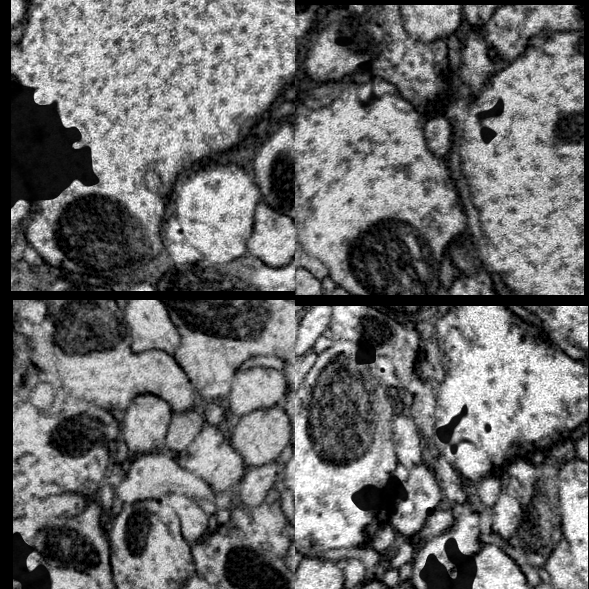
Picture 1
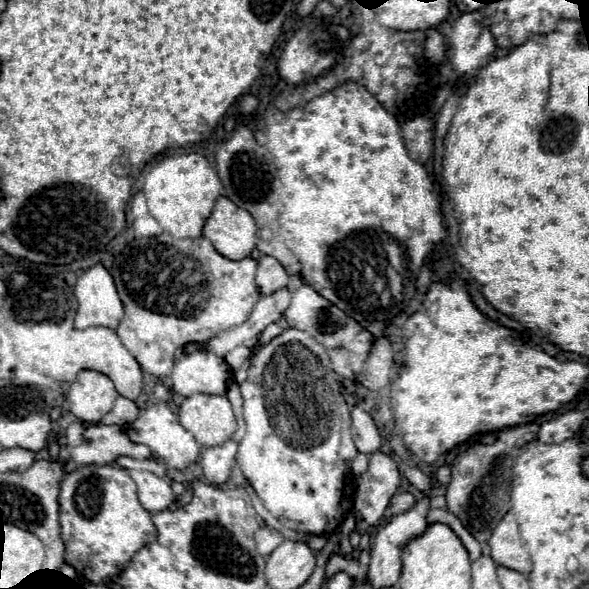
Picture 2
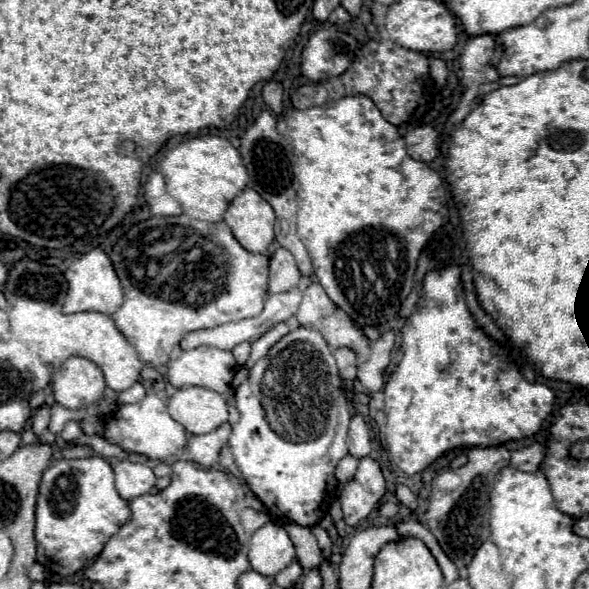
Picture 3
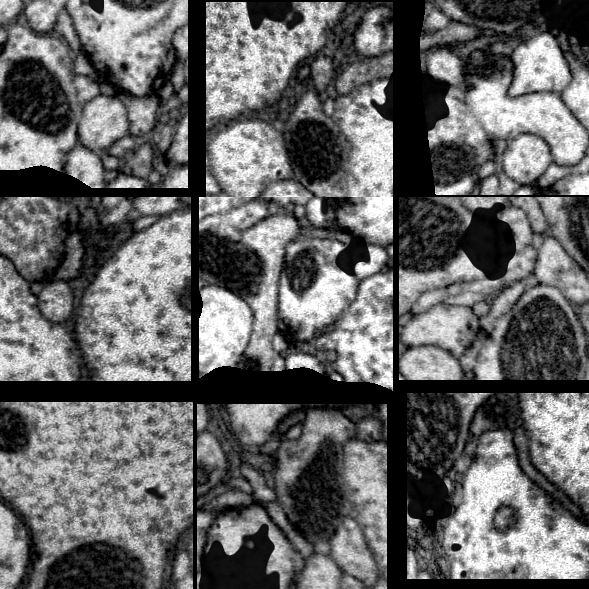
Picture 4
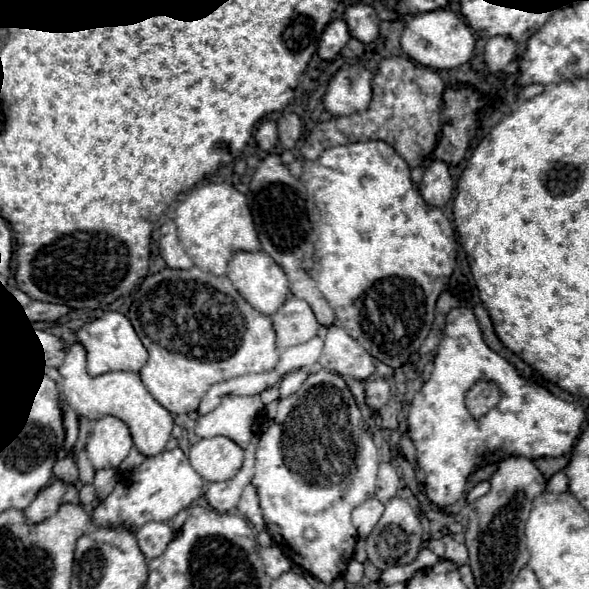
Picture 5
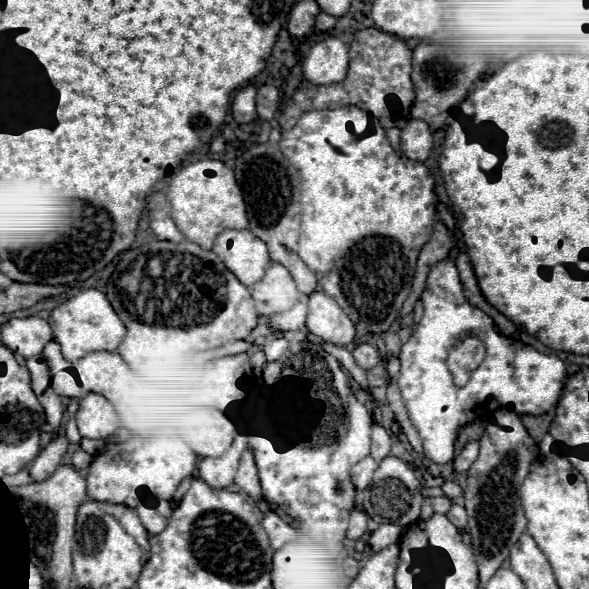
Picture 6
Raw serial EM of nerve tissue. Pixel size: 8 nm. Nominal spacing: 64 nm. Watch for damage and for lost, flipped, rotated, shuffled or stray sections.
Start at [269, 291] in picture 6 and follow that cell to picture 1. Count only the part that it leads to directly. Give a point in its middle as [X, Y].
[305, 287]

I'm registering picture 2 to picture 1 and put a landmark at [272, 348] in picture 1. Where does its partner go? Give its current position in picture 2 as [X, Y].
[211, 331]

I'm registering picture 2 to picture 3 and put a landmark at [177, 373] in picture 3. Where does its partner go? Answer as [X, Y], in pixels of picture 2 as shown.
[180, 382]

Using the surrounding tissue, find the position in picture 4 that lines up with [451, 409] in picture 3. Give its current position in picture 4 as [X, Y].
[506, 555]

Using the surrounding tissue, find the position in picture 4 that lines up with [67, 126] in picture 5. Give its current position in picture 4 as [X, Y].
[91, 445]

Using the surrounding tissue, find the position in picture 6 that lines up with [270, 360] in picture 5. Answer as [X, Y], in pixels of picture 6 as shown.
[253, 325]

